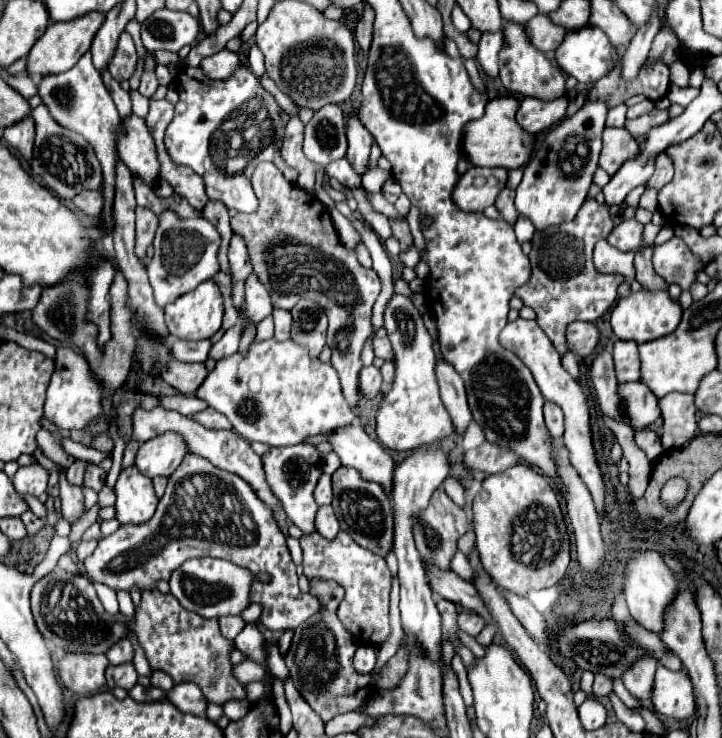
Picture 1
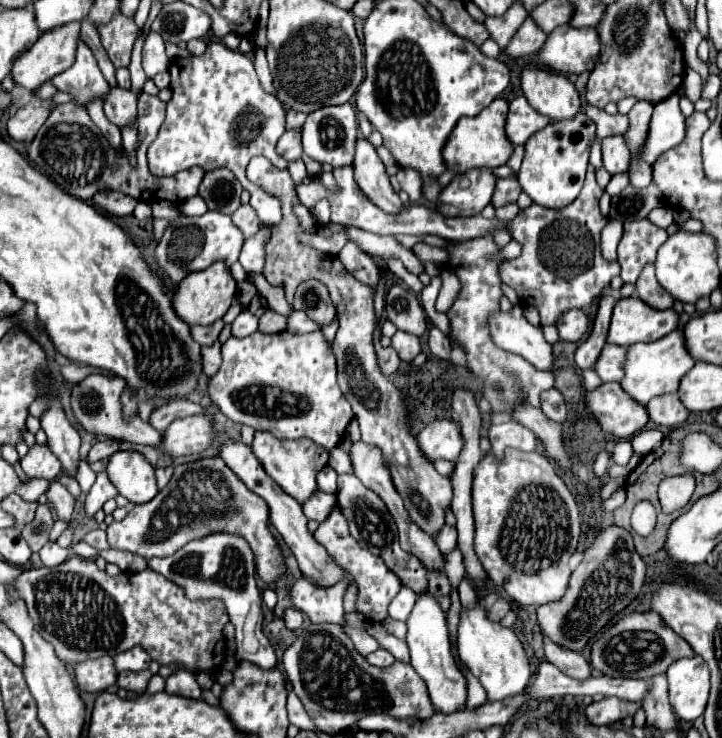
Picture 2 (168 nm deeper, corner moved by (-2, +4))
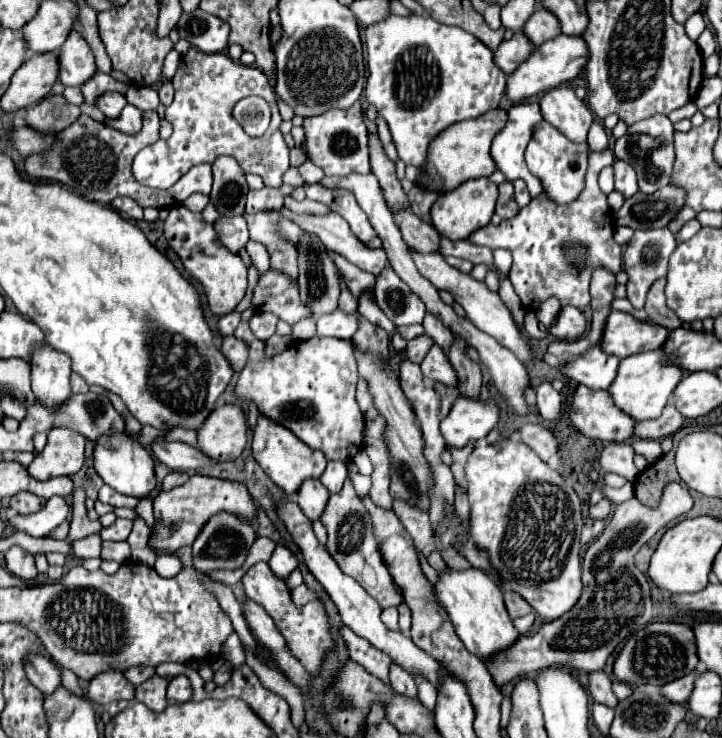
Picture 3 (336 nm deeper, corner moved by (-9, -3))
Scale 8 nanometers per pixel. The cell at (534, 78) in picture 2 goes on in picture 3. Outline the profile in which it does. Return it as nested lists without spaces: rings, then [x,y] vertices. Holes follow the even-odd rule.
[[[557,86],[543,94],[541,98],[543,120],[555,126],[573,142],[585,142],[587,130],[593,124],[593,112],[579,100],[569,86]]]

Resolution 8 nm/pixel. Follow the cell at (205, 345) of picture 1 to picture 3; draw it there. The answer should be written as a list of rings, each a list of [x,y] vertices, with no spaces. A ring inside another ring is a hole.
[[[229,312],[225,318],[219,320],[217,324],[217,330],[221,336],[231,336],[235,332],[235,328],[239,326],[239,320],[241,320],[241,314],[239,312]]]

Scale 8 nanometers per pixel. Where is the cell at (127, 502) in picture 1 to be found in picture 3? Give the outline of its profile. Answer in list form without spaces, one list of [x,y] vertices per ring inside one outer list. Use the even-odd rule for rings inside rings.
[[[125,432],[117,434],[117,436],[109,434],[109,438],[101,438],[101,442],[97,442],[97,446],[95,446],[93,456],[95,456],[97,474],[113,490],[117,490],[117,492],[121,492],[125,496],[133,496],[133,498],[145,498],[145,496],[149,496],[153,492],[153,488],[155,488],[153,458],[145,448],[141,448],[139,442],[129,440],[125,436]]]

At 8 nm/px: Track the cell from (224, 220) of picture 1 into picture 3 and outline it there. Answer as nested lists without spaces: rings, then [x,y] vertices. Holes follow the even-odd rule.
[[[217,158],[213,162],[213,190],[209,194],[221,216],[225,214],[243,214],[249,186],[245,174],[233,162],[233,158]]]

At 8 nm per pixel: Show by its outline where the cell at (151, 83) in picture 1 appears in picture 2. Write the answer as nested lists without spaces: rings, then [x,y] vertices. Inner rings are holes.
[[[148,31],[144,53],[142,53],[142,67],[148,75],[148,79],[154,79],[156,73],[162,73],[168,69],[168,57],[164,53],[164,39],[156,31]]]

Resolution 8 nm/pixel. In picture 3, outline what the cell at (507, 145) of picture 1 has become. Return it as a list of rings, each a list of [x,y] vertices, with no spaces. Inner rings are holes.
[[[495,108],[485,114],[485,118],[475,118],[475,120],[465,120],[457,122],[457,126],[449,126],[445,134],[439,134],[435,142],[429,146],[429,166],[423,168],[425,172],[425,182],[431,190],[445,192],[455,190],[459,184],[471,180],[471,178],[487,178],[495,172],[495,164],[491,158],[491,142],[503,130],[507,122],[507,110]]]

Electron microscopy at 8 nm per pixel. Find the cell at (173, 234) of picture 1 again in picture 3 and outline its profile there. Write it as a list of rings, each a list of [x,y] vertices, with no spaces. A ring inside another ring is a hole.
[[[229,216],[229,218],[219,218],[213,224],[219,242],[229,248],[233,254],[239,254],[241,248],[249,242],[249,230],[247,222],[243,216]]]

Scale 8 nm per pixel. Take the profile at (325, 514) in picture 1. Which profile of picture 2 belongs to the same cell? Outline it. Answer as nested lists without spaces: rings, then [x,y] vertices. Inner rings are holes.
[[[318,489],[318,491],[314,491],[314,497],[310,497],[306,503],[302,503],[302,509],[304,509],[304,515],[308,519],[316,519],[320,523],[320,521],[326,519],[326,515],[330,515],[334,503],[336,503],[334,495],[322,493]]]

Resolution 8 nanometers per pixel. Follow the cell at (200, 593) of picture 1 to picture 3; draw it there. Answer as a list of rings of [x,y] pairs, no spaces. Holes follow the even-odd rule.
[[[217,514],[211,518],[209,524],[205,524],[205,530],[201,530],[197,542],[193,542],[193,566],[199,572],[237,570],[243,566],[253,542],[255,542],[255,530],[251,524],[233,518],[229,514]]]

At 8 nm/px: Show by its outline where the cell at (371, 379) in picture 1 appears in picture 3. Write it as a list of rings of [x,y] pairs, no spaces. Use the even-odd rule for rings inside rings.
[[[425,334],[419,336],[419,338],[413,338],[411,342],[407,342],[407,348],[405,348],[405,354],[407,354],[407,360],[413,362],[413,364],[419,364],[421,358],[427,354],[429,346],[433,344],[431,338],[427,338]]]

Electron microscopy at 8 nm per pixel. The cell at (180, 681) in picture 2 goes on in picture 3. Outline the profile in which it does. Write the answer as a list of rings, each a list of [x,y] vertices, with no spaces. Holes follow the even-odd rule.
[[[175,676],[169,682],[167,698],[175,700],[175,702],[187,702],[187,700],[191,700],[193,698],[193,688],[191,688],[189,678],[187,676]]]

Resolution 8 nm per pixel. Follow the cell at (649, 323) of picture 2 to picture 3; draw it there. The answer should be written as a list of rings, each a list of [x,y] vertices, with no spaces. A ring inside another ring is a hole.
[[[611,312],[607,318],[601,348],[607,354],[627,358],[637,352],[661,348],[667,336],[669,330],[663,326],[637,320],[627,312]]]

